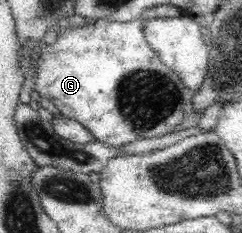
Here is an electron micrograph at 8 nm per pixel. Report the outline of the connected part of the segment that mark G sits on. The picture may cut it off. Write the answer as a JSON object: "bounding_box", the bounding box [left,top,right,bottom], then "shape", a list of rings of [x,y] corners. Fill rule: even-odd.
{"bounding_box":[35,17,193,147],"shape":[[[112,17],[95,20],[95,25],[68,27],[55,45],[40,47],[41,59],[35,69],[35,91],[55,104],[62,117],[85,126],[93,140],[119,147],[138,140],[172,133],[193,109],[190,91],[181,78],[165,65],[149,47],[144,36],[144,21],[113,21]]]}

